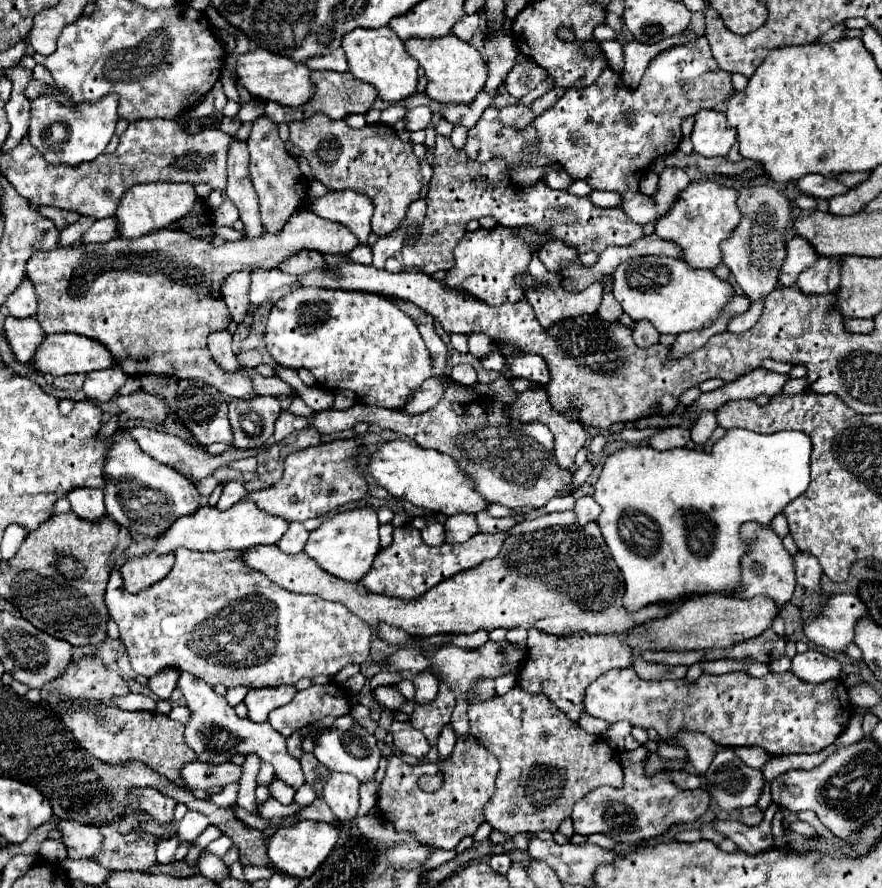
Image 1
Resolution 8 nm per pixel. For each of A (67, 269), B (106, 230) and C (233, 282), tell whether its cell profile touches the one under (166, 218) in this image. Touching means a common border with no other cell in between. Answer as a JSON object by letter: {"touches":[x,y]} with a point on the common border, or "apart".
{"A":{"touches":[144,233]},"B":{"touches":[118,224]},"C":"apart"}

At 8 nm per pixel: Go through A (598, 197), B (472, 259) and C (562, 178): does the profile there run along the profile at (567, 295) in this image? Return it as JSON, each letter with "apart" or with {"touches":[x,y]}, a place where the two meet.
{"A":"apart","B":{"touches":[531,260]},"C":"apart"}

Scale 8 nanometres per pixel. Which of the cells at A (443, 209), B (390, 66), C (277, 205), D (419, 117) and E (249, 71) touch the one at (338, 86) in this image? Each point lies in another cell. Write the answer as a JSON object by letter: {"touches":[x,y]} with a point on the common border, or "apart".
{"A":"apart","B":{"touches":[365,81]},"C":{"touches":[270,119]},"D":"apart","E":{"touches":[298,105]}}

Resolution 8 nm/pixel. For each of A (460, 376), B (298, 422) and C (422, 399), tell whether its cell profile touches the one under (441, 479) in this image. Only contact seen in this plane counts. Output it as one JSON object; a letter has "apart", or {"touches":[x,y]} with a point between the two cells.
{"A":"apart","B":{"touches":[456,466]},"C":"apart"}

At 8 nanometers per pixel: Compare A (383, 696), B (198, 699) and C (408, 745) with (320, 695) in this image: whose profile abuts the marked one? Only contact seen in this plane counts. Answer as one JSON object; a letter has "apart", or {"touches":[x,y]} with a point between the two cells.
{"A":"apart","B":{"touches":[276,730]},"C":"apart"}

